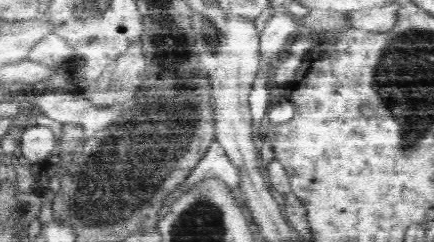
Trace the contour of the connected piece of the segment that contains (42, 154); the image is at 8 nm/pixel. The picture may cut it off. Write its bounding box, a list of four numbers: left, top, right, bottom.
[21,126,55,164]

